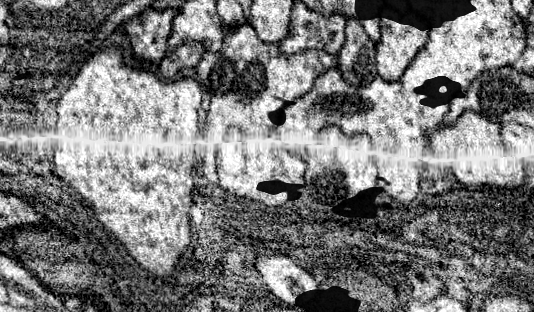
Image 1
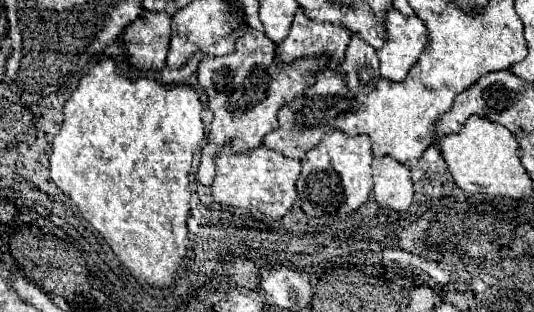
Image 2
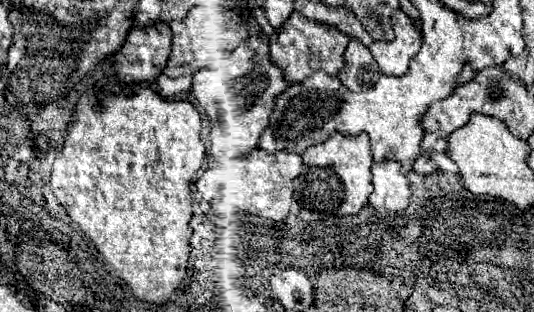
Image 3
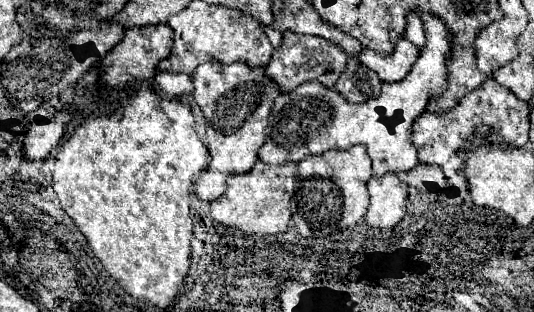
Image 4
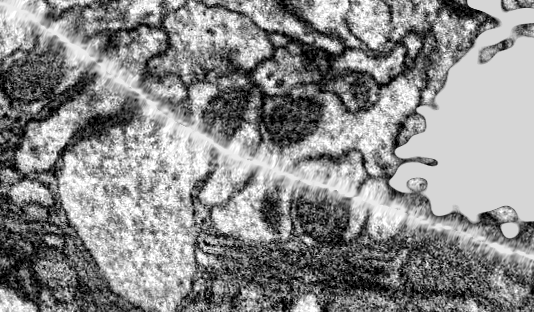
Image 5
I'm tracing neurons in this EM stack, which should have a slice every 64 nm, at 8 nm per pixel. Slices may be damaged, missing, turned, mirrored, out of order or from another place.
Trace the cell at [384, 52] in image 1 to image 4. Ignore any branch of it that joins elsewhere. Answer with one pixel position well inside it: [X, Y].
[394, 68]

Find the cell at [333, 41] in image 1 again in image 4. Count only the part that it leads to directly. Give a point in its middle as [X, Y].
[301, 58]

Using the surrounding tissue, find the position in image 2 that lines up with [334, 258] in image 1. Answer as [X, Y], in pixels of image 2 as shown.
[330, 258]

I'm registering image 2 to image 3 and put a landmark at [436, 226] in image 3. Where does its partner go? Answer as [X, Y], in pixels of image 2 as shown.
[436, 232]

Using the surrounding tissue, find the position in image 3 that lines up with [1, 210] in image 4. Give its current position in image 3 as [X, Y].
[1, 216]

